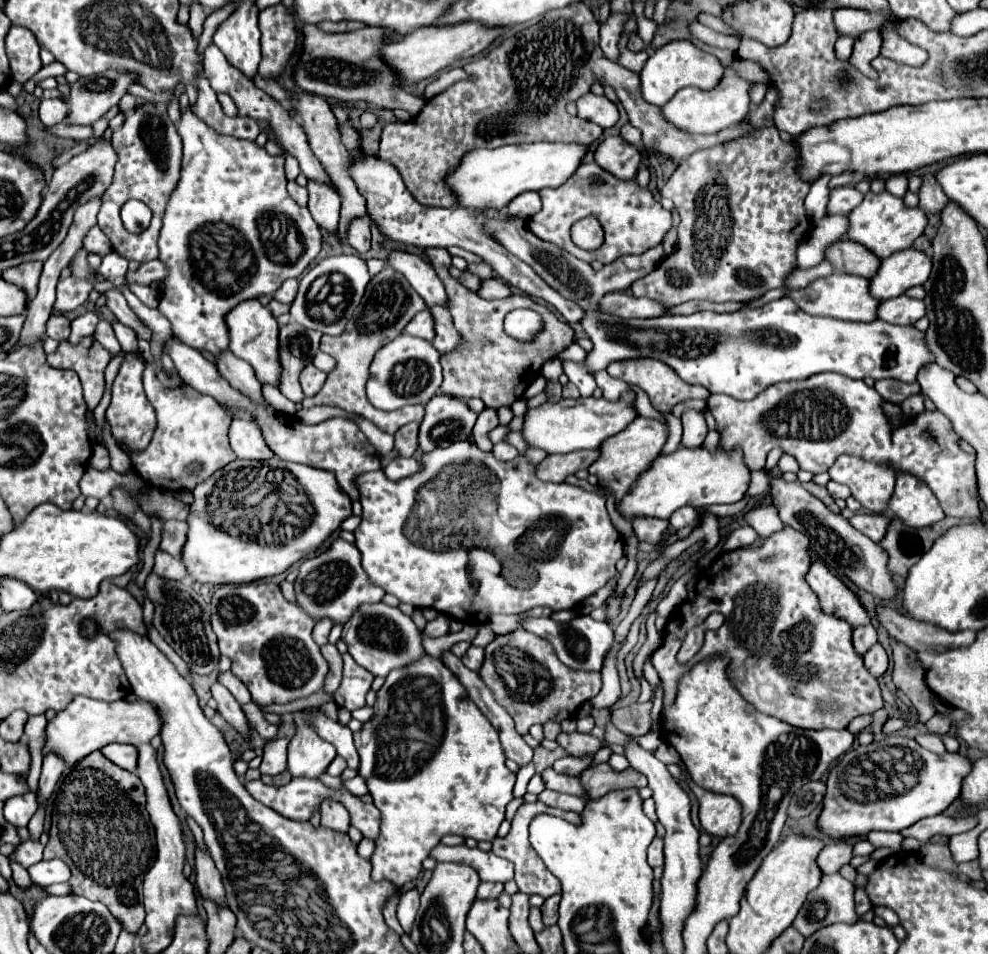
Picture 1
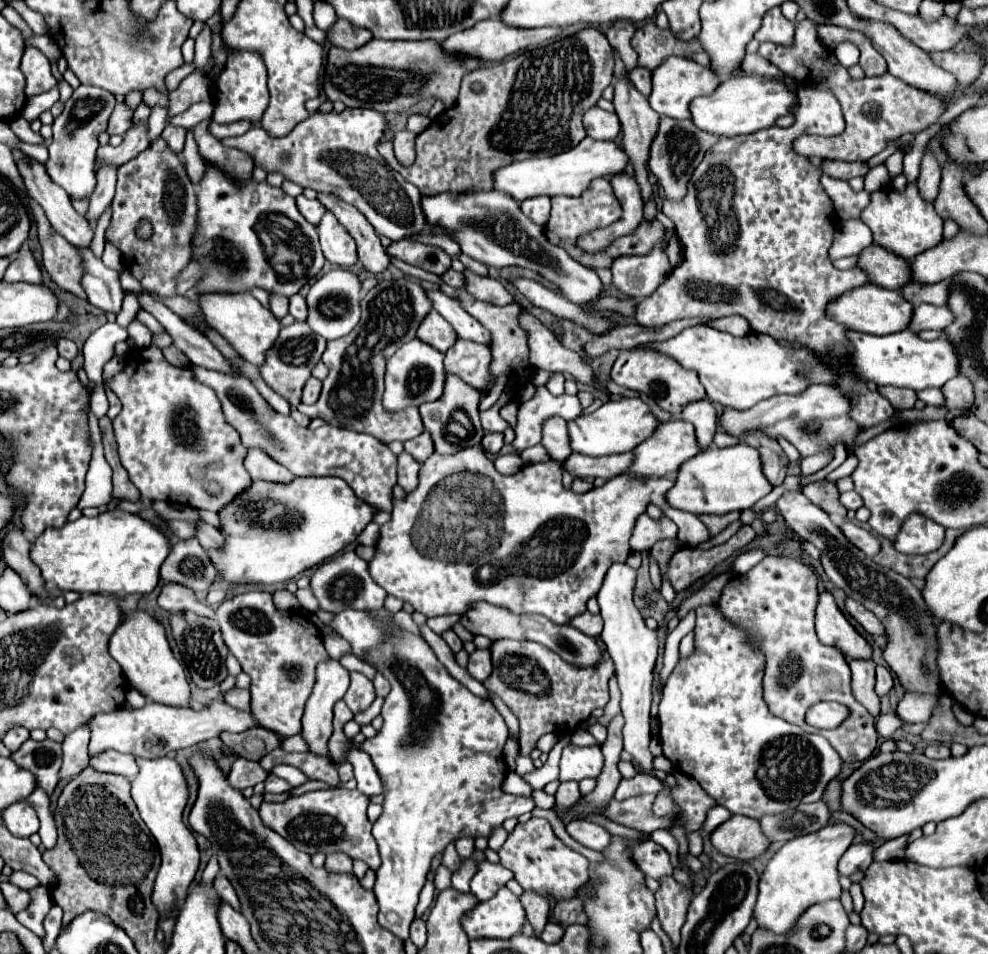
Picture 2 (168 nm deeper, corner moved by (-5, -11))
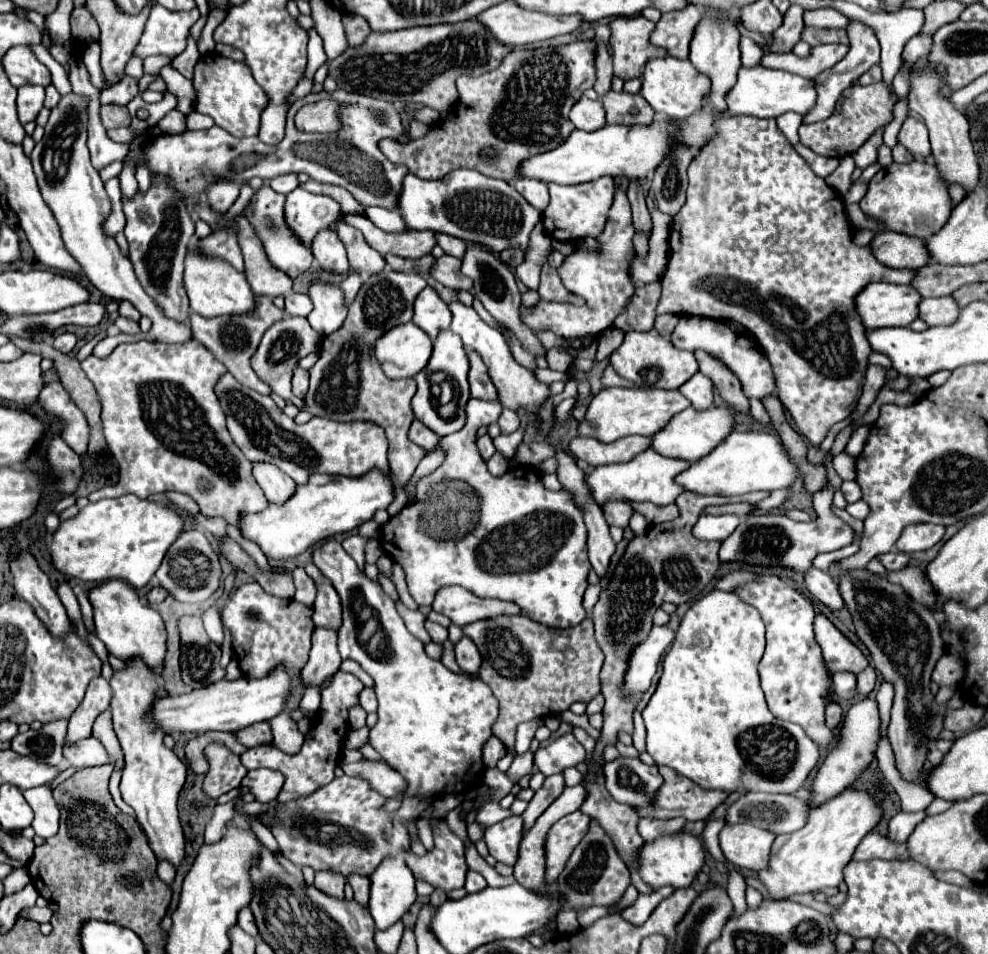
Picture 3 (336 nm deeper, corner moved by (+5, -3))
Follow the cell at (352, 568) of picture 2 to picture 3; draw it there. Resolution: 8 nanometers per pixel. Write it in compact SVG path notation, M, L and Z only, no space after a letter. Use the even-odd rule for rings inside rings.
M353 534L349 538L343 540L343 548L347 554L351 554L351 558L357 562L359 570L363 570L365 564L365 544L369 542L369 538L361 536L361 534Z

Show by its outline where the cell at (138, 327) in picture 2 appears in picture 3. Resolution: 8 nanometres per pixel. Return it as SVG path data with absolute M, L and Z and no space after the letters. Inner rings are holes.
M129 301L120 302L118 312L121 317L131 319L135 322L139 322L141 318L140 312Z

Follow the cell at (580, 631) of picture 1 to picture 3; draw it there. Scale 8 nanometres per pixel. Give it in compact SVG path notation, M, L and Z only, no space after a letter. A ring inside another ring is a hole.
M445 586L437 590L433 600L433 610L451 618L451 622L457 626L465 626L465 624L501 616L501 614L521 614L519 606L511 602L477 598L461 586Z

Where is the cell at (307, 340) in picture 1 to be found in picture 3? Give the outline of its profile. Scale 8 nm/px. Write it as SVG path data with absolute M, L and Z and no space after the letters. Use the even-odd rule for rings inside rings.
M289 316L277 324L273 324L265 332L255 356L251 358L253 370L259 374L259 378L263 382L267 382L273 388L275 394L283 396L285 400L291 400L291 378L297 368L297 362L301 358L305 358L309 352L317 352L319 342L321 342L321 336L311 328L311 324L305 318L291 318Z

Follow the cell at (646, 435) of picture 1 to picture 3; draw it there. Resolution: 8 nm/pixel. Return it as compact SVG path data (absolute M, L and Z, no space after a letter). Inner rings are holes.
M711 406L709 410L683 410L671 418L671 422L657 432L651 448L669 458L685 458L689 462L697 462L713 448L717 448L725 438L735 430L735 410L729 406Z

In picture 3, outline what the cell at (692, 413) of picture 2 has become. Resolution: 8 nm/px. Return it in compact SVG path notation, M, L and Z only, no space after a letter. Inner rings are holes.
M701 372L693 374L693 378L689 378L679 390L685 394L685 398L691 400L693 408L697 410L705 410L713 404L713 382Z

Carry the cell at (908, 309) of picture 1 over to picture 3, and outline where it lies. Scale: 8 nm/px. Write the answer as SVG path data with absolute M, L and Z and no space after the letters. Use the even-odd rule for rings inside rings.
M953 296L941 298L923 298L919 306L919 318L929 326L947 326L959 318L961 308L953 300Z

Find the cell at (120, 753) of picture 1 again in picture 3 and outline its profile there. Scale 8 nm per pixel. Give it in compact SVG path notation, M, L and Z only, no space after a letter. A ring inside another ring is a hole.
M89 736L81 742L65 742L63 746L63 758L69 766L75 766L75 768L89 768L89 766L101 766L101 764L107 764L109 762L109 754L107 750L103 748L103 744Z

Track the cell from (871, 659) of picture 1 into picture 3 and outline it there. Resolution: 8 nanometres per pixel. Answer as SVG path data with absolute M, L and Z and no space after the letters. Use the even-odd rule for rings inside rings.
M867 666L861 674L857 674L857 694L867 696L875 688L875 680L877 680L875 670L871 666Z

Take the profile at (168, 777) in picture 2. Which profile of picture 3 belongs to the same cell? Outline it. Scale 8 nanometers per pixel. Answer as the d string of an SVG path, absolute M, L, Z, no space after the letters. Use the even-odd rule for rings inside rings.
M133 658L125 660L123 670L113 672L109 684L113 688L113 726L125 754L125 770L119 786L121 796L135 810L155 856L159 860L169 860L173 866L179 866L185 856L185 836L177 816L177 798L185 784L187 766L177 758L173 750L163 744L165 732L159 730L153 720L147 720L153 702L159 700L157 690L163 686L163 680L151 668L147 668L141 658Z

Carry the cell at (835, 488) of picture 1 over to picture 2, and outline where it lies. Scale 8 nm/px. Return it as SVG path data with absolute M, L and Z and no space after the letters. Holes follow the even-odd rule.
M843 492L841 496L839 496L839 502L847 508L847 510L857 510L859 506L863 506L863 500L861 500L861 496L857 494L857 492Z

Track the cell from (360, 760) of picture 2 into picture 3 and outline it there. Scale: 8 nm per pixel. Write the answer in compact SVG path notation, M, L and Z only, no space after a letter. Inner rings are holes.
M361 760L355 764L345 764L341 766L343 772L347 776L363 776L371 782L371 786L383 794L385 798L395 798L395 796L403 796L405 792L405 778L401 778L401 774L397 774L397 770L389 768L387 764L381 762L373 762L373 760Z

